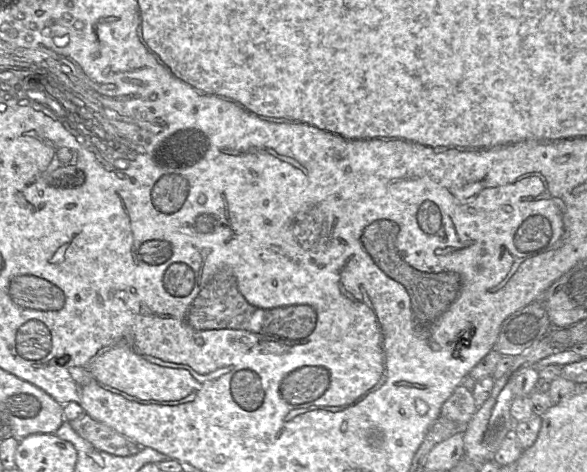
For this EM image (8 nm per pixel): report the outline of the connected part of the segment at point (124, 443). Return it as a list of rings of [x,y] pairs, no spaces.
[[[86,413],[69,423],[79,436],[100,451],[116,456],[131,456],[143,448],[104,423],[95,421]]]

